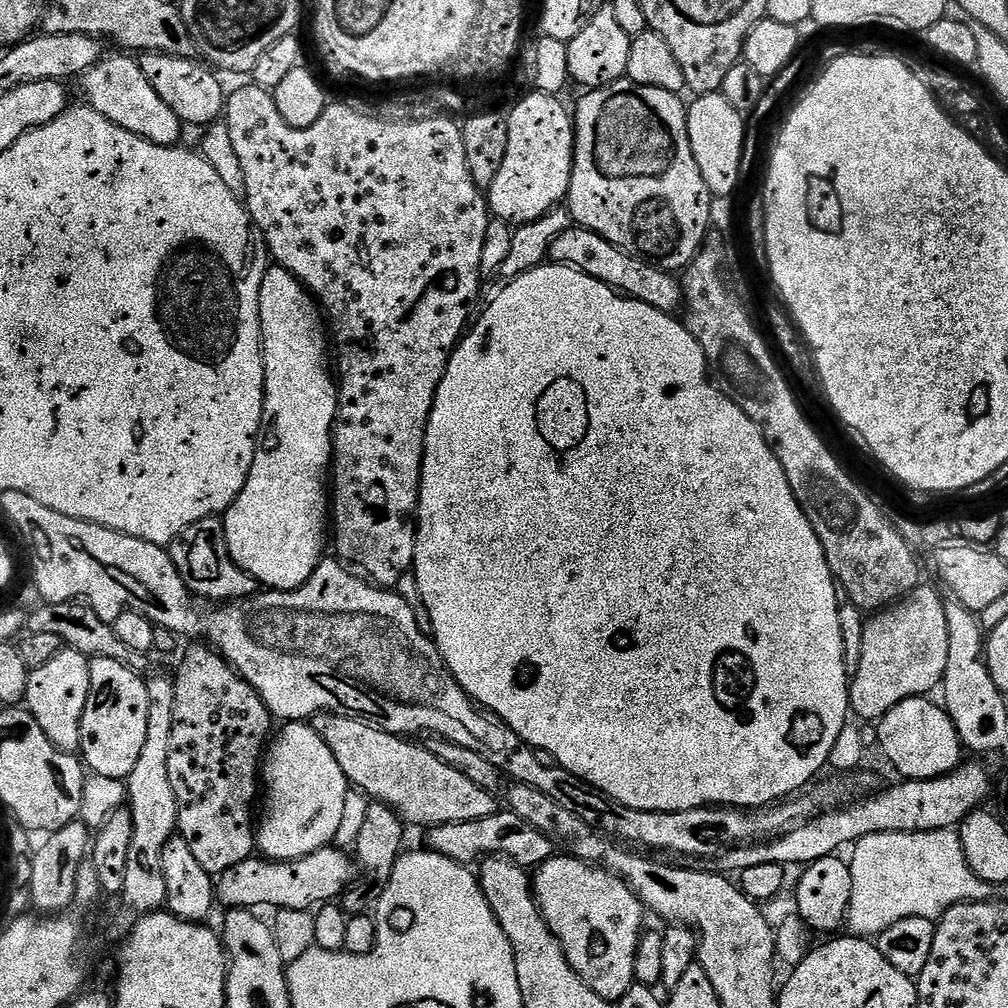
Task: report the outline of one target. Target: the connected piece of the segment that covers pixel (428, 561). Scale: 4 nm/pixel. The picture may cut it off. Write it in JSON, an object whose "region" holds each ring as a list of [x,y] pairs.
{"region":[[[545,262],[534,270],[522,273],[518,279],[507,281],[503,287],[504,289],[493,298],[492,305],[481,314],[480,321],[471,325],[470,331],[453,350],[450,362],[446,366],[446,374],[436,391],[434,406],[430,410],[426,426],[424,465],[420,475],[420,507],[416,509],[416,549],[412,567],[422,602],[429,611],[430,622],[433,623],[431,637],[436,641],[436,648],[440,651],[444,665],[463,686],[464,693],[472,697],[481,709],[492,712],[500,720],[505,720],[531,748],[539,750],[545,757],[553,756],[556,759],[553,761],[559,767],[582,778],[589,786],[598,789],[603,796],[622,802],[622,806],[647,812],[677,812],[709,806],[764,810],[785,798],[795,797],[801,790],[809,787],[807,784],[823,768],[829,767],[830,750],[834,750],[838,734],[842,734],[845,724],[849,723],[850,673],[846,670],[842,654],[842,600],[838,595],[838,585],[826,562],[822,542],[818,542],[814,526],[810,526],[802,506],[794,498],[790,482],[786,482],[786,474],[778,458],[772,453],[772,448],[761,434],[758,425],[736,405],[735,400],[721,389],[720,393],[718,389],[712,388],[711,382],[708,381],[708,359],[704,356],[702,346],[675,315],[659,312],[654,306],[631,299],[611,288],[609,284],[603,284],[600,280],[576,268],[569,268],[566,264]]]}

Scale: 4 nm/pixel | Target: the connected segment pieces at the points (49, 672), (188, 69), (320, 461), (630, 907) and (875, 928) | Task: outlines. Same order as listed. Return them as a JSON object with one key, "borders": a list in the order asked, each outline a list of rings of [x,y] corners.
{"borders":[[[[65,647],[64,651],[50,658],[46,666],[38,666],[29,671],[26,686],[28,713],[34,722],[38,722],[38,726],[42,726],[46,738],[50,738],[58,750],[79,753],[86,698],[90,698],[90,660],[70,647]]],[[[145,52],[139,57],[139,62],[142,74],[146,74],[146,79],[150,81],[150,86],[154,86],[158,98],[162,98],[162,102],[166,102],[166,106],[178,114],[181,125],[211,126],[223,117],[226,88],[220,85],[221,77],[207,63],[192,56],[167,56],[161,52]]],[[[279,266],[268,267],[262,278],[258,306],[260,349],[264,355],[264,413],[260,439],[256,442],[254,466],[250,466],[246,486],[223,513],[222,519],[232,561],[253,576],[257,585],[277,592],[293,592],[314,574],[325,555],[324,527],[330,524],[330,469],[334,464],[338,384],[333,373],[332,376],[328,373],[330,340],[321,309],[297,276]]],[[[557,854],[535,869],[531,890],[536,905],[544,916],[546,926],[554,934],[554,938],[558,938],[578,978],[582,978],[582,982],[586,982],[586,986],[590,986],[594,994],[598,994],[603,1000],[619,1002],[636,979],[634,958],[640,945],[641,935],[646,928],[644,925],[646,909],[632,893],[631,886],[621,876],[606,868],[588,864],[584,860],[576,859],[575,856]]],[[[943,828],[933,832],[894,832],[882,836],[867,836],[857,840],[851,849],[850,863],[854,886],[850,894],[850,910],[846,928],[853,936],[875,938],[881,936],[902,918],[926,918],[939,921],[955,904],[993,899],[993,885],[975,876],[967,865],[959,831]]]]}

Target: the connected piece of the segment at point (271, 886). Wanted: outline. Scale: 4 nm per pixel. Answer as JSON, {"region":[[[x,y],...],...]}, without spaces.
{"region":[[[329,846],[323,848],[322,850],[318,850],[314,854],[308,854],[306,858],[298,858],[297,860],[269,860],[267,858],[253,858],[251,860],[247,860],[246,862],[242,862],[238,866],[234,866],[230,870],[226,870],[219,877],[218,883],[216,884],[216,898],[217,901],[222,905],[225,904],[225,909],[231,910],[234,908],[247,908],[249,910],[261,910],[260,908],[268,907],[272,908],[271,910],[283,910],[285,912],[307,912],[309,910],[315,909],[317,906],[327,905],[329,902],[335,901],[332,900],[335,898],[343,897],[344,893],[348,891],[350,885],[353,883],[352,880],[352,872],[354,876],[354,860],[351,855],[348,856],[336,846]]]}

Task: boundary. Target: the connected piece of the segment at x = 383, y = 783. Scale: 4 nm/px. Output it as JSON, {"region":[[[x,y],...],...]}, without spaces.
{"region":[[[321,714],[312,717],[310,723],[322,738],[322,742],[330,746],[330,754],[334,754],[338,766],[342,766],[342,774],[346,774],[349,785],[373,801],[394,809],[400,819],[409,825],[421,824],[421,829],[427,830],[437,828],[440,824],[474,822],[478,818],[493,816],[498,810],[497,797],[493,793],[482,790],[482,786],[474,786],[474,782],[470,782],[466,774],[458,774],[454,766],[446,766],[446,762],[438,759],[427,747],[419,748],[411,739],[384,732],[377,725],[367,724],[364,720],[355,720],[349,716]]]}

